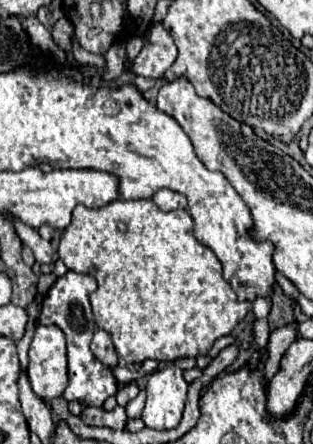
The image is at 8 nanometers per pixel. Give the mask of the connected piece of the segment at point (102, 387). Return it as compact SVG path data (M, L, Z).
M68 271L66 275L58 277L56 283L50 287L50 291L44 297L44 305L42 305L42 315L40 315L40 323L42 325L58 325L64 335L66 335L66 343L68 343L68 375L70 375L70 383L64 391L64 399L66 401L84 401L86 405L94 405L94 407L102 407L102 403L110 397L116 395L118 391L118 381L112 375L110 367L106 367L104 363L100 363L92 351L90 351L90 341L92 335L96 331L96 323L94 323L94 315L92 315L92 307L88 301L88 295L96 291L96 279L88 273L76 273L76 271Z

